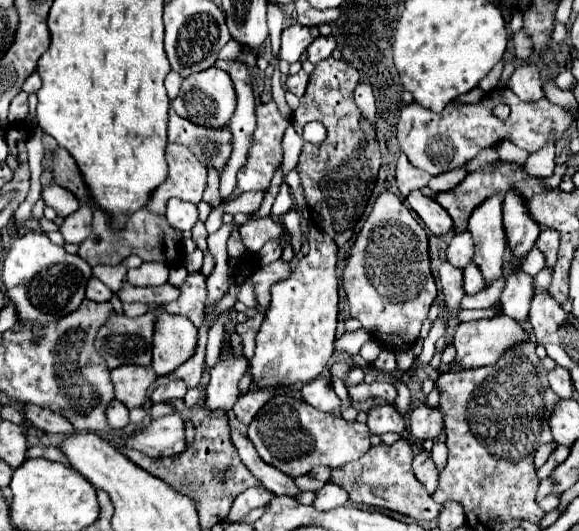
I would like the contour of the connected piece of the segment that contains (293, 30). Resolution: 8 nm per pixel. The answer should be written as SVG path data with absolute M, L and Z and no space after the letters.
M293 23L289 25L283 35L281 35L281 59L289 61L289 63L295 63L303 51L311 45L311 41L315 41L315 37L311 35L311 29L309 27L303 27L299 23Z

